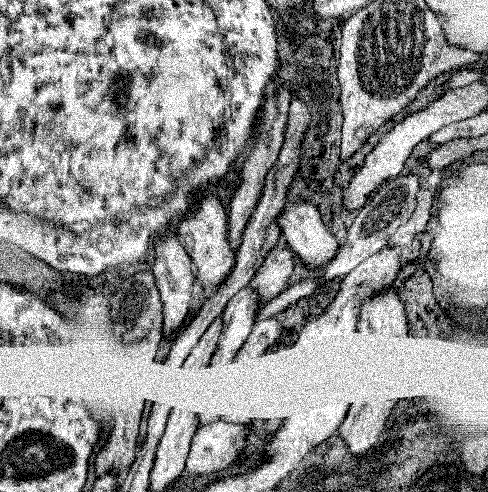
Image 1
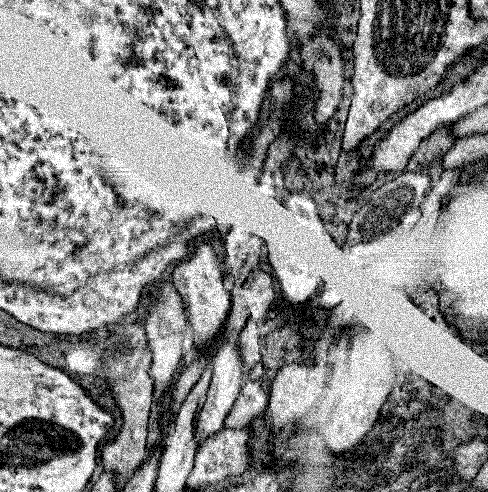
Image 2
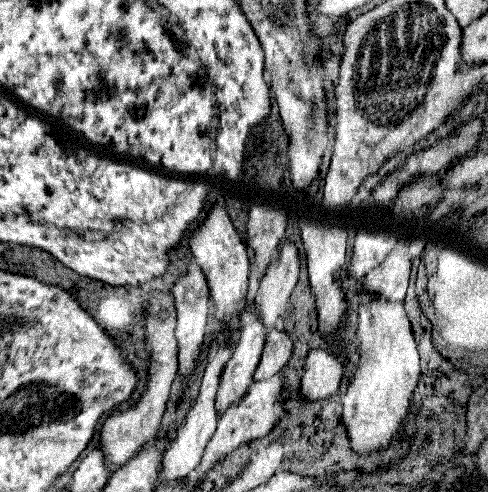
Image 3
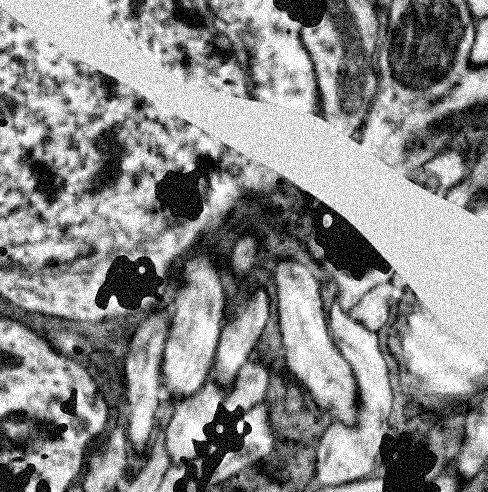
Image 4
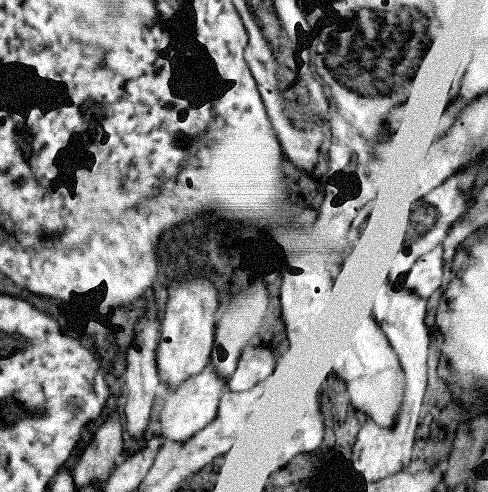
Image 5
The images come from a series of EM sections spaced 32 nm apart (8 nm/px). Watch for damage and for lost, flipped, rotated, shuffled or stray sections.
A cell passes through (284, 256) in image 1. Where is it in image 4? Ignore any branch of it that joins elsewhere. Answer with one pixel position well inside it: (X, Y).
(242, 332)

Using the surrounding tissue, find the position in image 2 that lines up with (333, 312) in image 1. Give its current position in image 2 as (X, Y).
(309, 356)

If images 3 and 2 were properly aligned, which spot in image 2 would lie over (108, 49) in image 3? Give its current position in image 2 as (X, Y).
(137, 21)

